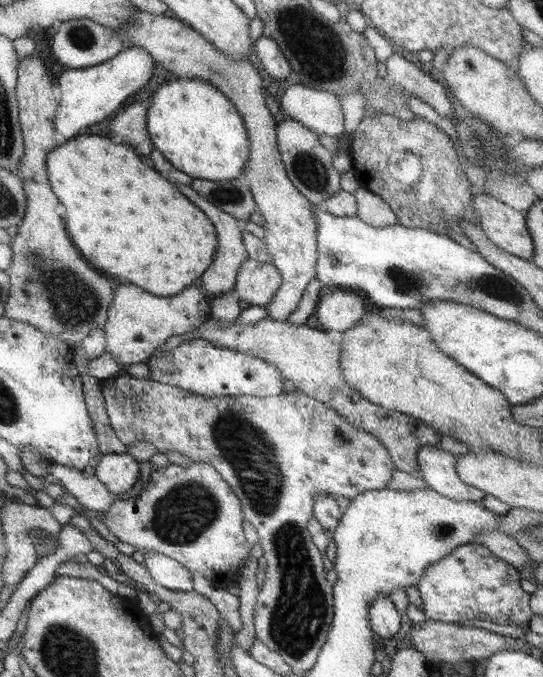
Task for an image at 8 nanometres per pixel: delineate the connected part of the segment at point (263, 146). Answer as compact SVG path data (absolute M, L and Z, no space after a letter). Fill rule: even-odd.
M138 10L138 12L134 12L128 20L126 20L126 24L124 26L120 26L118 28L118 32L122 33L124 31L124 35L134 43L134 45L140 47L142 50L145 50L148 52L147 54L152 56L153 60L157 63L162 64L166 70L170 70L171 72L174 72L175 74L178 74L180 79L202 79L212 85L214 87L218 88L218 90L222 91L226 97L228 97L232 104L235 106L235 108L240 113L240 116L243 118L246 126L246 130L248 132L248 138L250 140L250 157L248 157L248 161L246 161L246 168L244 175L246 176L246 180L248 180L248 184L250 184L250 190L252 191L252 196L254 197L254 200L256 202L257 210L264 216L266 223L264 223L264 230L265 230L265 236L263 238L263 241L266 242L267 248L269 250L269 254L271 257L271 262L274 267L277 268L277 270L280 272L282 283L279 287L279 290L276 292L276 295L274 298L270 300L270 303L265 306L266 310L266 317L269 320L274 321L286 321L294 312L296 306L300 305L300 300L302 299L302 296L304 295L305 289L308 287L308 284L311 284L311 281L316 277L317 274L317 244L318 244L318 224L316 224L316 214L314 214L314 205L311 204L311 202L303 195L300 194L300 191L296 189L294 186L294 183L290 181L288 178L283 160L281 159L281 154L279 153L278 147L277 147L277 122L274 120L274 117L272 117L272 114L270 113L270 109L268 109L268 106L266 105L266 98L265 98L265 83L266 81L262 80L262 77L260 77L260 73L258 72L258 69L249 61L245 60L245 58L241 58L241 60L233 60L232 58L229 58L226 54L223 54L221 50L218 50L218 47L214 46L214 43L210 43L210 41L206 40L198 31L192 29L192 27L188 26L186 23L182 22L181 20L176 19L174 16L170 14L164 14L162 16L156 16L156 14L150 14L150 12L143 12L142 10Z

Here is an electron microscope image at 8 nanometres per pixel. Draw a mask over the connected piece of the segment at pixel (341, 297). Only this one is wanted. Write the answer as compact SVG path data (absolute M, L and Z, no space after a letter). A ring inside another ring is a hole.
M326 290L322 293L320 305L316 307L316 318L326 332L344 333L369 315L364 304L364 300L351 290Z

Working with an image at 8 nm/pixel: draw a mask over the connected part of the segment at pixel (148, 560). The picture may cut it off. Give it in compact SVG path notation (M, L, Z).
M140 551L145 558L145 567L160 586L182 592L190 592L193 589L192 572L180 562L160 553Z

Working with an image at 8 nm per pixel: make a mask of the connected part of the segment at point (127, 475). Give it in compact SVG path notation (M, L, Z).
M108 453L95 468L96 478L106 485L112 494L124 494L138 482L138 476L145 470L129 453Z

